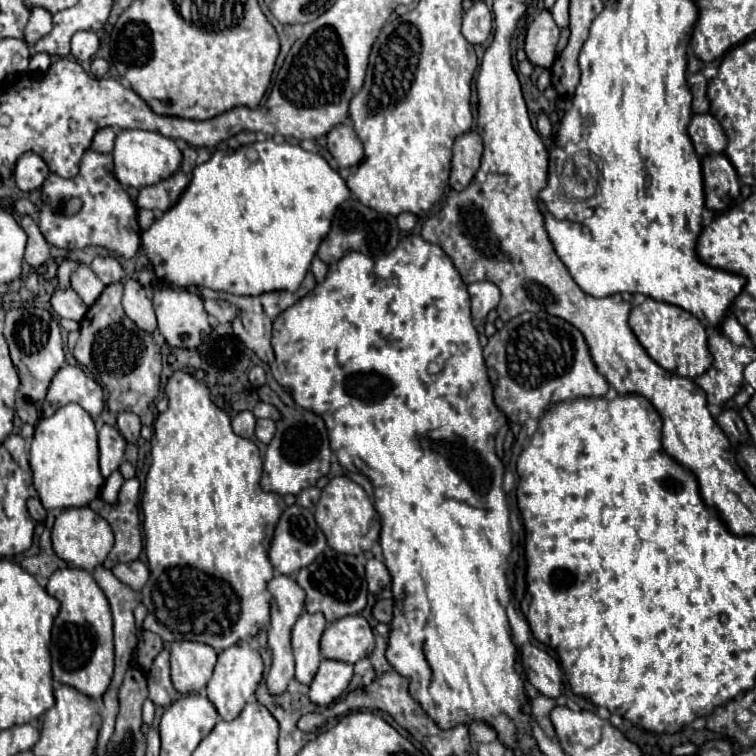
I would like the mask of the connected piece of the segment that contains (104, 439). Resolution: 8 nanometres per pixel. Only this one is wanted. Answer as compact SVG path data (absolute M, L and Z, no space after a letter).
M103 425L99 431L99 459L103 477L109 477L115 469L119 469L123 453L125 453L125 439L121 437L121 433L111 425Z

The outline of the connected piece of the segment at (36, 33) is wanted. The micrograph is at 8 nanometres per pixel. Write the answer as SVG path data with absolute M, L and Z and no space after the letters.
M33 9L29 23L23 31L23 39L25 43L31 47L35 45L35 41L39 41L41 37L45 37L51 31L53 23L51 23L51 13L47 13L45 9Z

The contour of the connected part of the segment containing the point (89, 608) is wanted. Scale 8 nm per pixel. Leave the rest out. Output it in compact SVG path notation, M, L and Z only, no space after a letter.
M77 567L57 569L49 577L45 589L61 603L51 635L53 679L71 685L101 703L101 697L113 677L113 619L109 601L95 583L93 575Z

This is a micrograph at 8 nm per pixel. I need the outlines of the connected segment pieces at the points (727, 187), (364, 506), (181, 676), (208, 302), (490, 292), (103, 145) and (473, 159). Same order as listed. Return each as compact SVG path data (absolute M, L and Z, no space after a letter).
M705 155L701 159L705 207L711 211L725 211L739 197L739 177L731 161L721 155Z
M335 477L329 481L329 485L321 493L319 503L315 505L315 519L327 537L327 545L339 553L349 553L349 555L359 555L363 551L369 551L371 545L379 539L381 531L379 513L375 511L367 493L363 491L361 485L353 483L347 477Z
M175 641L171 651L171 681L179 693L201 691L213 675L217 653L209 645L195 641Z
M205 299L205 311L209 315L213 315L219 323L231 323L237 315L237 307L229 305L225 301L217 301L217 299Z
M489 281L471 283L469 295L471 295L471 313L475 319L485 319L487 313L497 307L497 301L501 297L497 293L497 287L489 285Z
M103 127L95 133L91 141L91 149L97 153L111 153L113 151L113 141L115 141L115 129L113 127Z
M467 131L455 139L449 187L453 187L455 191L461 191L465 189L465 185L469 185L469 181L479 169L481 153L483 153L483 143L481 143L479 133Z

